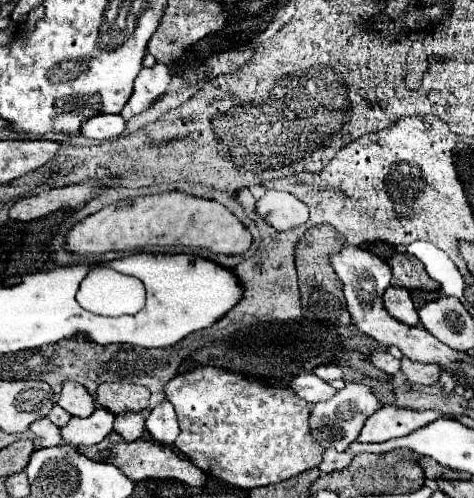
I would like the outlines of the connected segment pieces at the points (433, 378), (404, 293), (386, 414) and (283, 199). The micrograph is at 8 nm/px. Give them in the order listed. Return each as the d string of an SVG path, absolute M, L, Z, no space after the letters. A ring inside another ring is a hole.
M402 358L402 372L412 384L424 384L432 386L438 382L438 366L436 364L422 364L422 362L412 362L410 358Z
M390 286L384 292L384 308L392 318L396 318L402 324L418 326L418 322L420 322L418 312L416 312L416 308L412 304L412 298L410 298L410 292L406 288Z
M382 406L376 414L372 414L358 440L360 442L384 442L390 438L398 438L398 436L408 436L416 430L420 430L422 426L434 422L436 418L440 418L440 412L418 412L418 410L406 410L406 408L398 408L398 406Z
M268 190L256 202L256 214L260 214L260 218L274 230L284 232L308 220L308 206L288 192Z

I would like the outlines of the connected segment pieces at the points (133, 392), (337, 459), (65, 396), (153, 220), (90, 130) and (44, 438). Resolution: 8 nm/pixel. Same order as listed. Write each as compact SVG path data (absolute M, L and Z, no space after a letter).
M100 384L96 400L102 408L108 408L112 414L140 412L148 408L150 392L138 384Z
M326 450L324 458L320 462L320 472L322 474L330 474L336 470L344 470L348 468L348 464L352 462L352 456L348 452L336 452L336 450Z
M66 382L62 386L58 406L62 406L66 412L78 418L88 418L94 412L94 398L88 394L88 390L78 382Z
M180 190L110 204L80 220L64 240L64 248L88 258L106 252L140 252L150 246L190 246L214 254L244 254L252 244L250 232L218 202L186 196Z
M102 114L94 116L92 120L84 122L82 134L92 140L116 140L126 128L126 120L116 114Z
M42 418L36 424L32 424L30 430L36 434L36 440L38 440L40 448L50 448L50 446L64 444L64 440L60 436L60 428L56 424L52 424L48 418Z

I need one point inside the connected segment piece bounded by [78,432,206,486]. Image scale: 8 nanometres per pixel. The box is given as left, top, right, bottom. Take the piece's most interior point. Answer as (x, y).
(141, 460)

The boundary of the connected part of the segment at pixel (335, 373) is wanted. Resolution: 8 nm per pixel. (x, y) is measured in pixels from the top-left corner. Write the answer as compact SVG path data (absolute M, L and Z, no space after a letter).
M334 362L324 364L324 366L316 366L312 372L316 376L320 376L322 380L326 380L326 382L334 382L334 380L340 380L342 378L342 368L338 364L334 364Z

